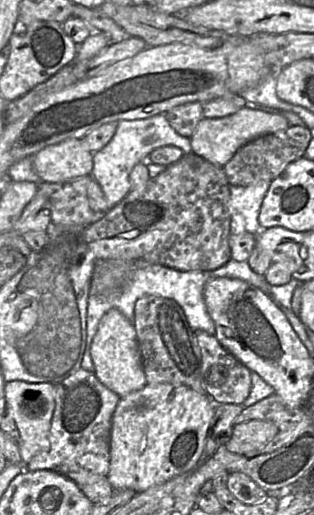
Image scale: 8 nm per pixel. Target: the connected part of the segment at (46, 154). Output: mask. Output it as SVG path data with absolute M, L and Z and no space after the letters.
M84 139L64 140L43 148L30 158L36 174L45 183L62 183L87 176L93 168L93 152Z

